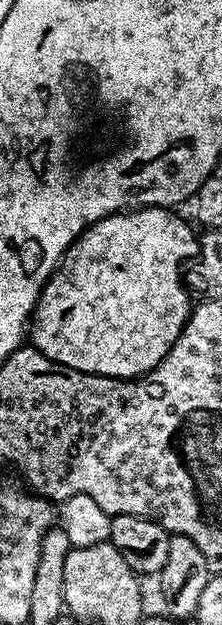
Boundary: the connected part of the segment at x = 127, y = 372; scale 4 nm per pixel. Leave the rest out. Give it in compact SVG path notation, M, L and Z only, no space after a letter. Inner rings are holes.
M134 208L126 212L116 212L113 216L102 218L94 222L66 251L60 259L60 265L52 273L50 279L44 284L43 290L36 303L36 311L30 321L30 344L37 348L46 358L58 362L67 368L73 368L86 374L95 376L109 376L119 380L134 380L138 376L144 376L150 370L154 370L162 358L166 358L168 351L178 342L182 330L188 321L190 303L188 304L188 292L180 281L180 264L187 260L195 261L200 254L200 242L198 232L195 232L182 217L179 211L171 208Z

